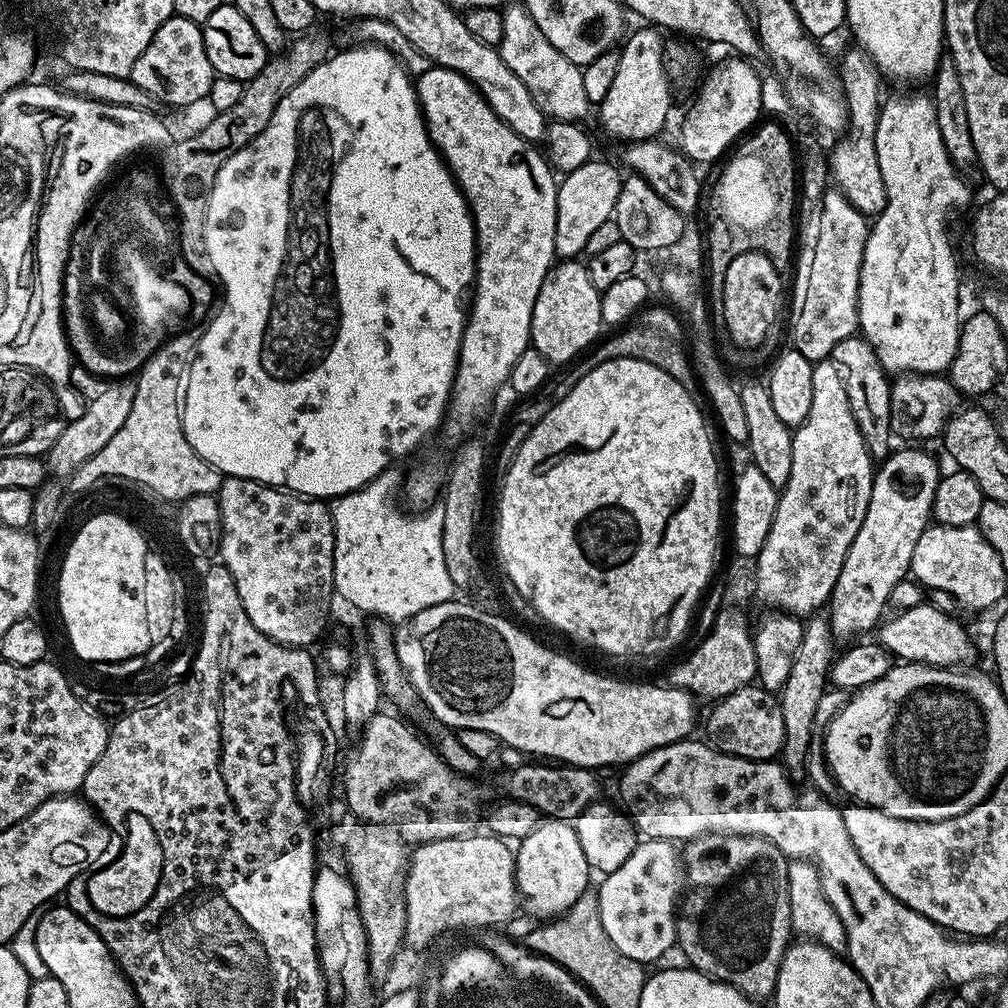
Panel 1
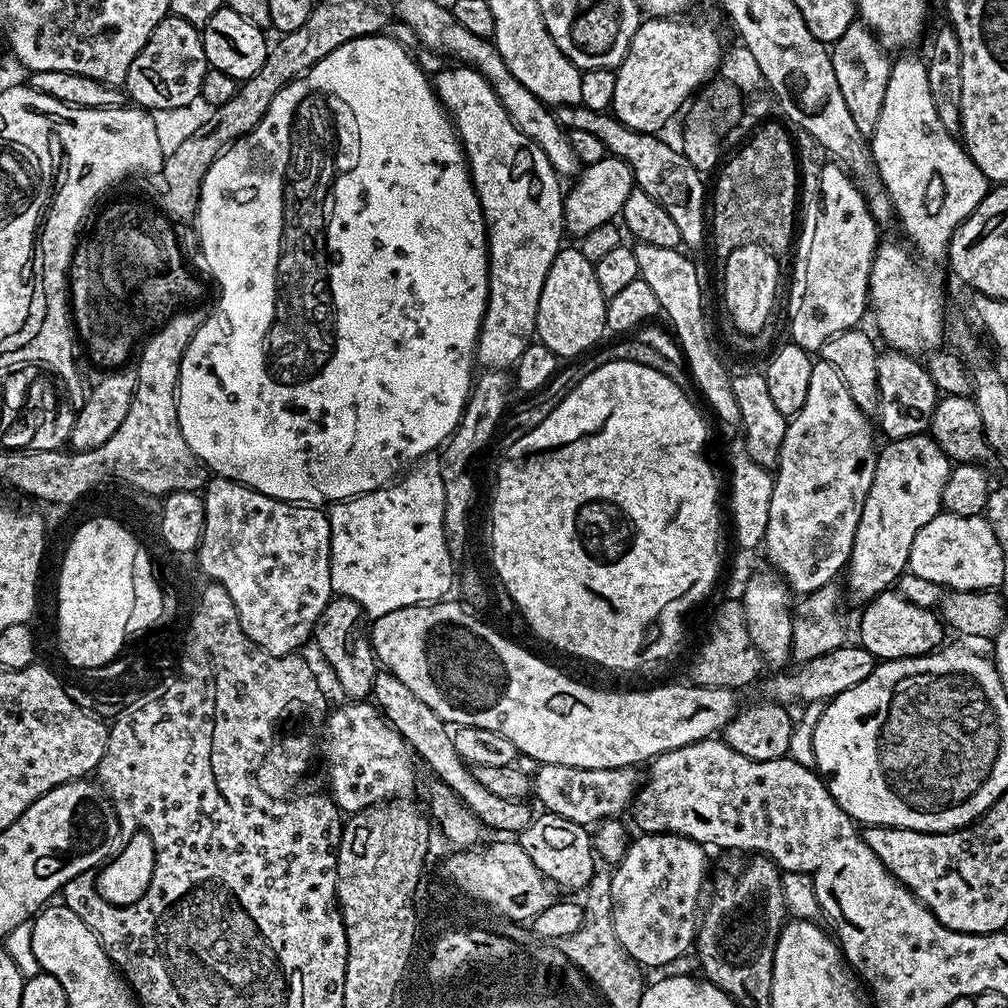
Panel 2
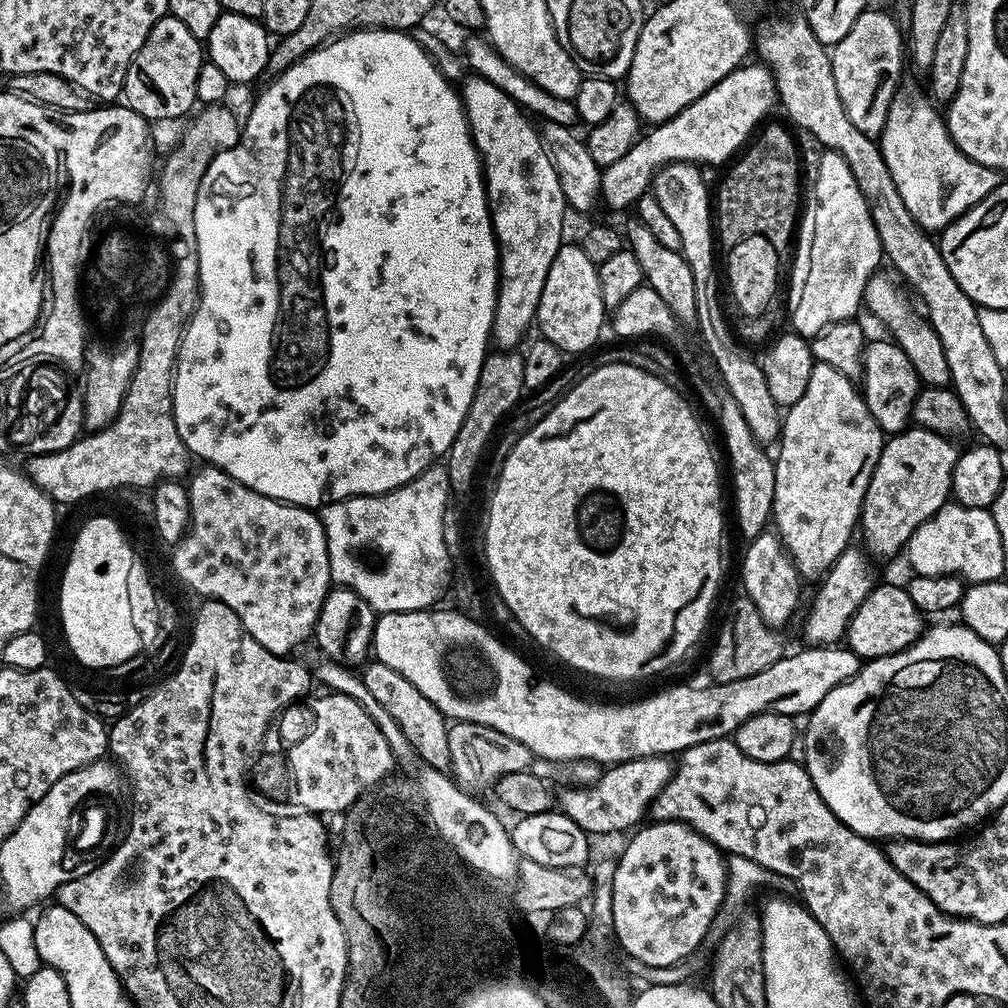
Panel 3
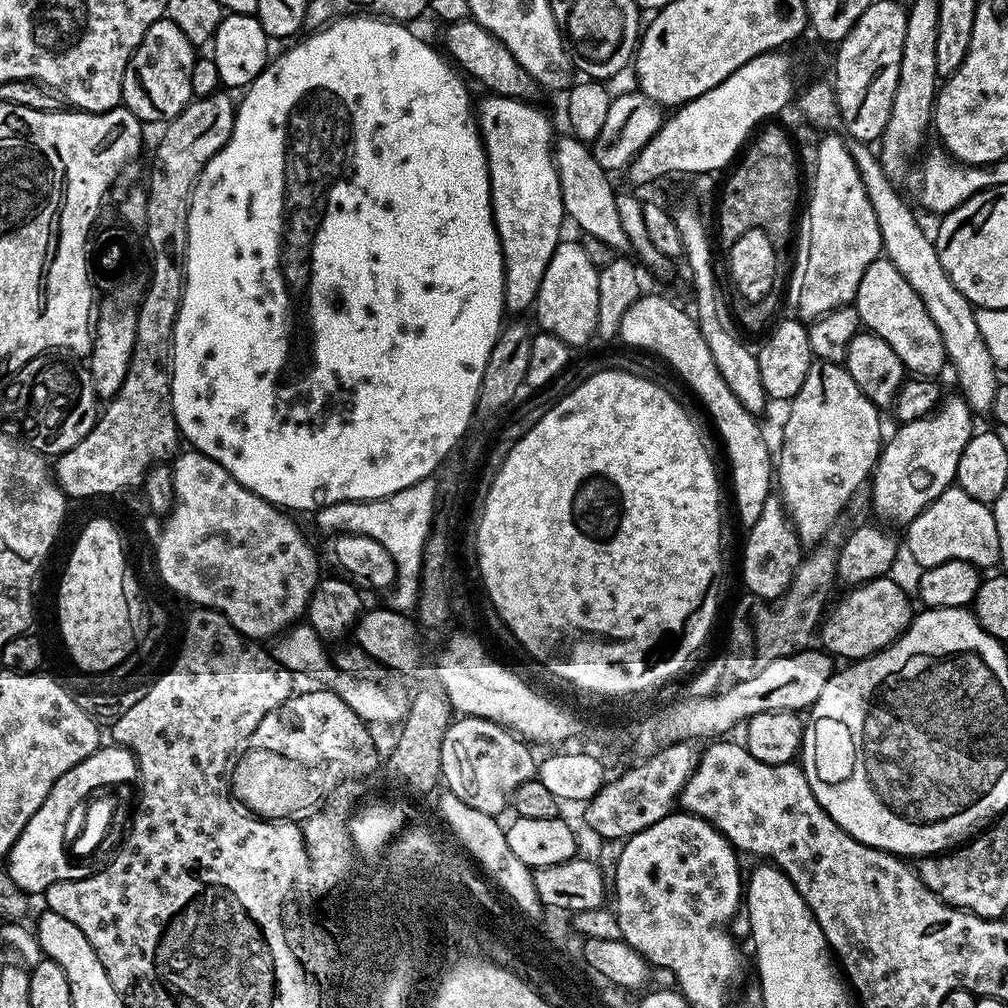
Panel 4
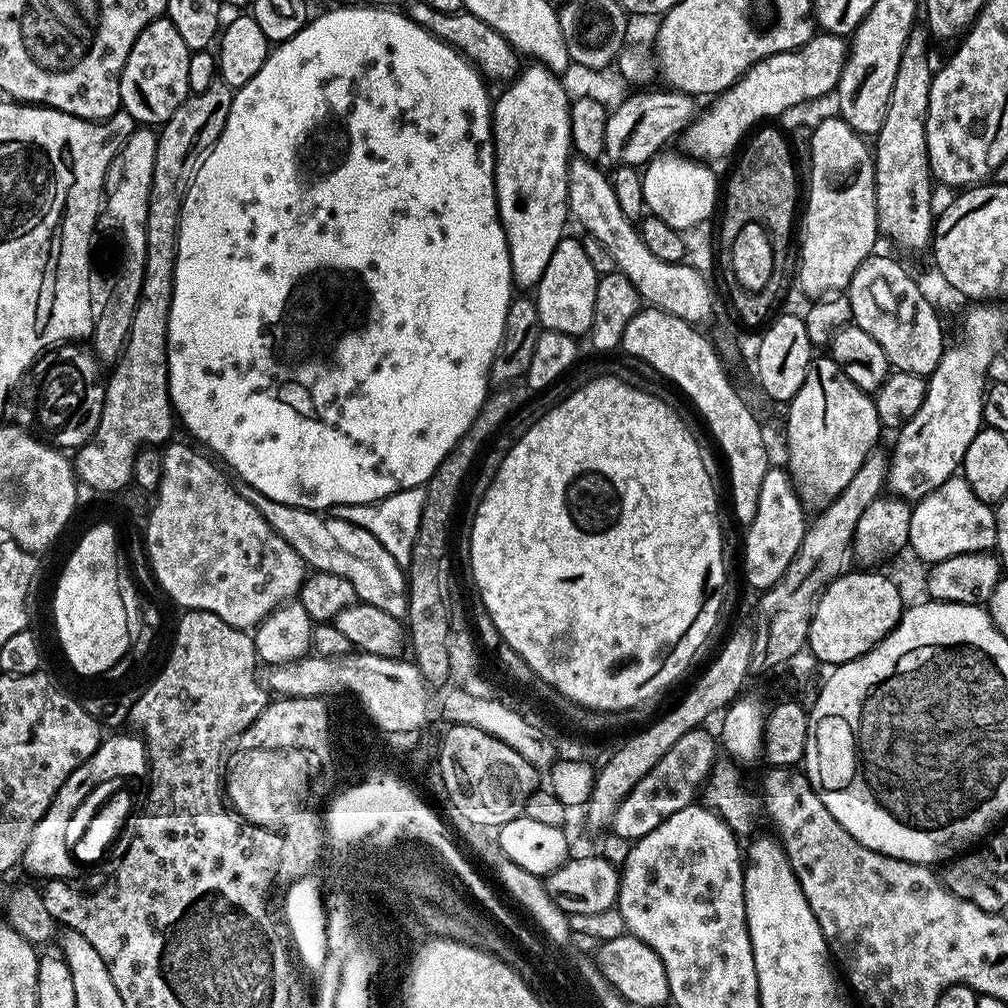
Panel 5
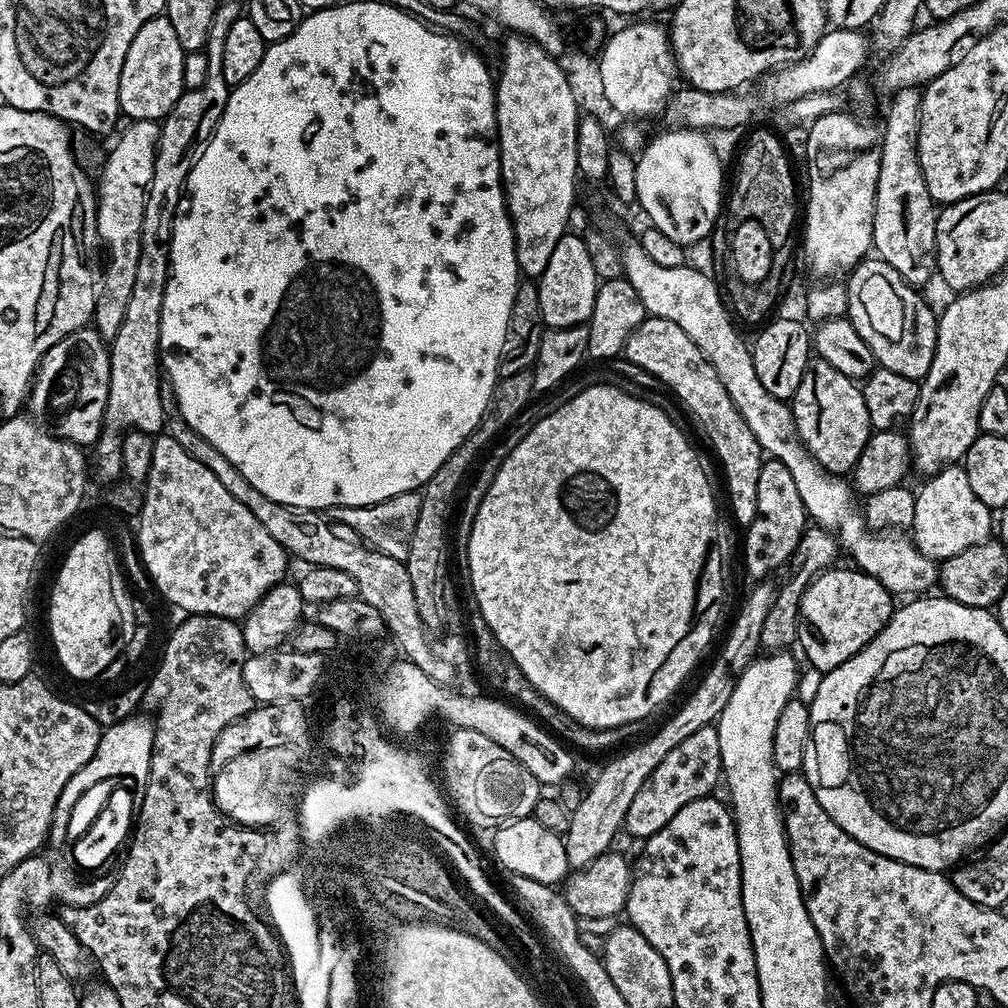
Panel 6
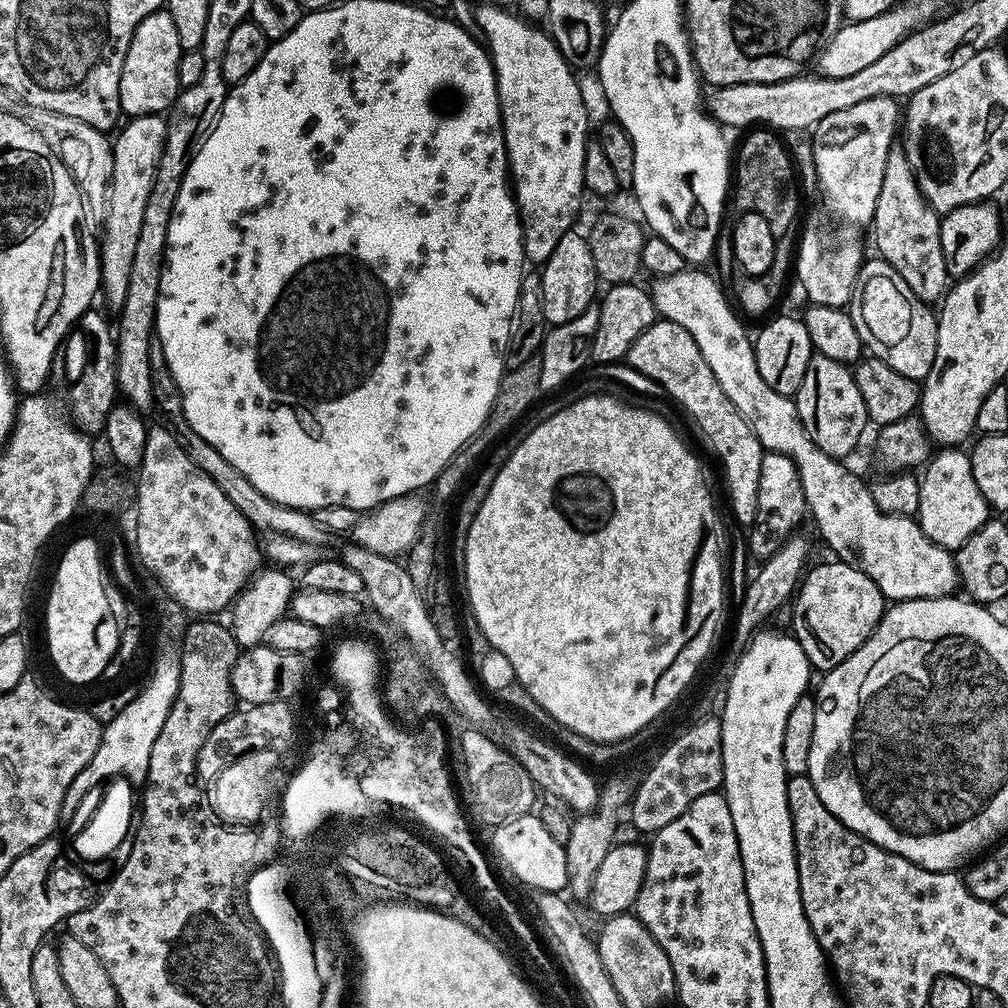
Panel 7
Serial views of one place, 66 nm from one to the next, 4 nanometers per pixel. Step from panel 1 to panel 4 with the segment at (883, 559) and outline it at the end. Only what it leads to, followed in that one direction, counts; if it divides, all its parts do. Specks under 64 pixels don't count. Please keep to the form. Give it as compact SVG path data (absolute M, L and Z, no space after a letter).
M953 394L931 414L901 423L900 429L889 440L887 437L870 477L870 508L881 516L881 521L907 526L926 510L926 506L930 506L930 502L934 502L934 498L938 498L938 494L953 487L958 458L962 458L966 442L970 442L974 435L972 419L974 413L964 397Z

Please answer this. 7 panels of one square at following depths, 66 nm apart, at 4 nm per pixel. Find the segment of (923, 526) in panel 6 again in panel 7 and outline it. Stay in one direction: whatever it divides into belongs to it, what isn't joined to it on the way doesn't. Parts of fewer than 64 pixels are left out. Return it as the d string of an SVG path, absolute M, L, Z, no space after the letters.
M964 450L937 451L919 477L920 497L916 511L919 526L926 538L949 550L961 548L966 538L990 518L988 503L982 498L982 490L978 490L978 482L974 482L971 455L960 451Z

